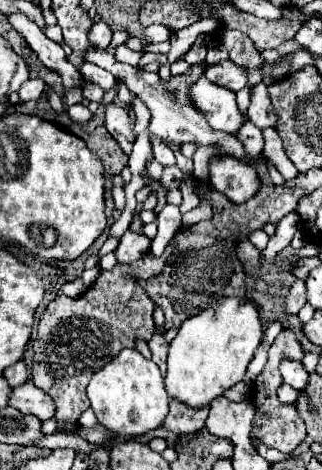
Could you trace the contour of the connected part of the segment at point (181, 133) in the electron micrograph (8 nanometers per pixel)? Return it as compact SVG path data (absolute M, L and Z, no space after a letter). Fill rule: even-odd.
M116 31L114 37L112 37L112 43L108 45L108 49L100 49L100 47L92 47L90 51L86 49L86 51L84 51L84 53L86 53L84 59L86 59L86 61L92 61L92 63L96 63L96 65L100 65L100 67L106 69L106 71L110 71L114 77L120 77L120 79L128 85L128 89L130 89L132 93L136 93L136 95L146 103L146 107L148 107L150 113L152 113L150 131L152 131L156 137L170 139L170 141L178 141L178 143L186 143L186 141L194 141L194 143L198 143L198 145L212 145L212 143L216 143L216 145L222 147L222 155L232 155L232 157L236 157L236 159L248 163L250 157L246 157L246 153L244 153L240 141L238 141L234 135L230 135L230 133L214 131L214 129L204 121L202 113L198 113L198 111L194 109L194 105L190 105L190 101L188 101L188 97L186 97L188 85L194 83L194 81L200 77L202 67L200 67L200 65L192 65L186 73L182 73L182 75L178 75L178 77L170 77L170 81L162 83L156 73L144 73L144 71L138 71L136 67L130 67L130 65L126 65L126 63L116 61L114 49L116 49L118 45L122 45L126 39L128 39L128 33Z

